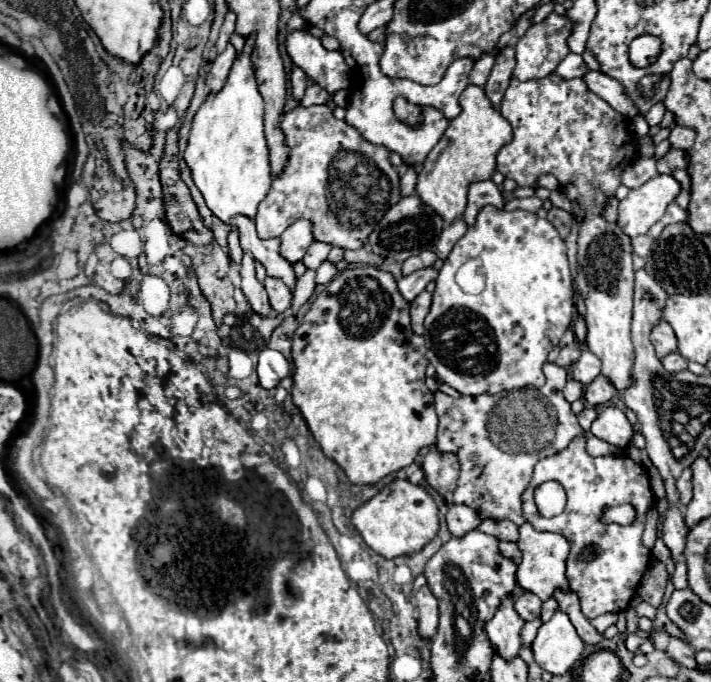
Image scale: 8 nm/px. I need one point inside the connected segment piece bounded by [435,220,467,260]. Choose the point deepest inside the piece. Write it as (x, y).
(452, 233)

